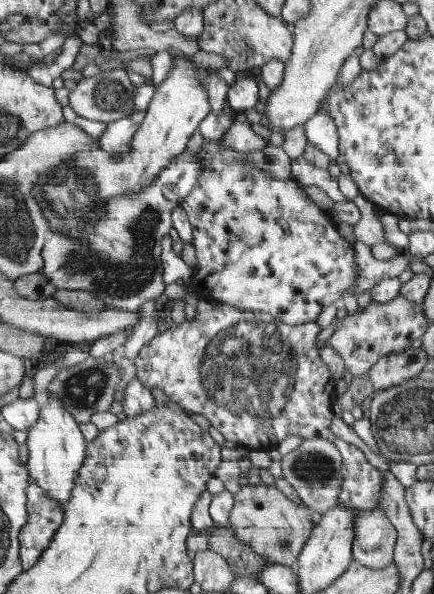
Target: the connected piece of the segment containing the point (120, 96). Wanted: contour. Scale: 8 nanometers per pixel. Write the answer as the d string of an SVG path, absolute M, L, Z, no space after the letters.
M118 67L109 71L102 71L96 76L86 77L77 82L75 88L69 92L69 106L80 117L107 125L109 122L130 117L130 114L133 114L135 92L136 86L130 82L128 70Z

